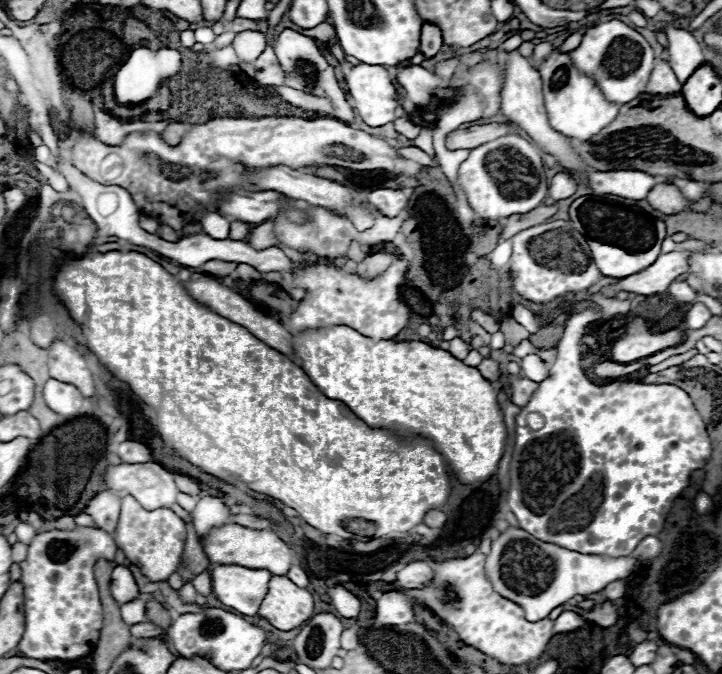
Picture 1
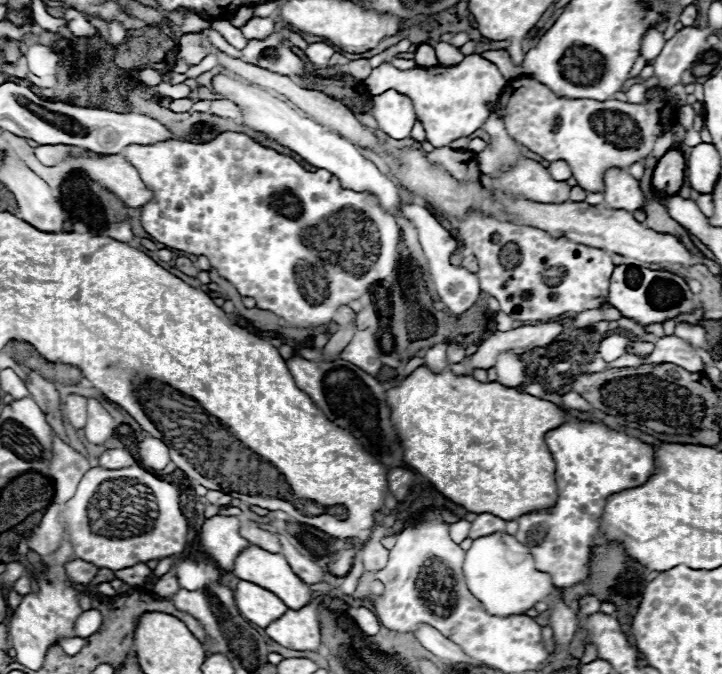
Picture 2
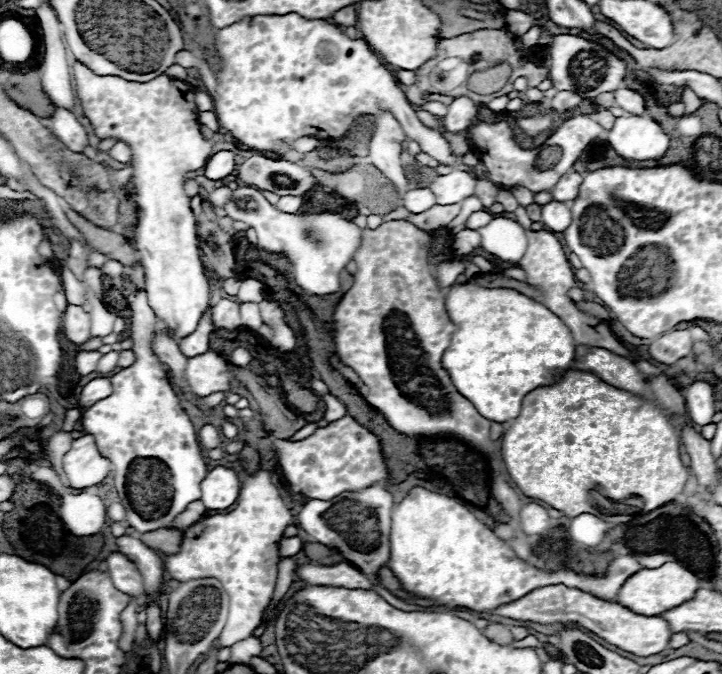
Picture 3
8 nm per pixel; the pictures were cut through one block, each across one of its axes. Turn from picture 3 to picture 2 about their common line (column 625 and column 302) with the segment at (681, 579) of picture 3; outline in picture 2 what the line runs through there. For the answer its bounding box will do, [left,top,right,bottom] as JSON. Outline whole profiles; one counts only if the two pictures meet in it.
[232,546,312,610]

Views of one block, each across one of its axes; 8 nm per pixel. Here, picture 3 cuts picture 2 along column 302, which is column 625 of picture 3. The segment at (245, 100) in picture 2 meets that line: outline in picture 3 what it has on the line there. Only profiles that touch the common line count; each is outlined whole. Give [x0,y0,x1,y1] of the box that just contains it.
[594,116,670,160]

